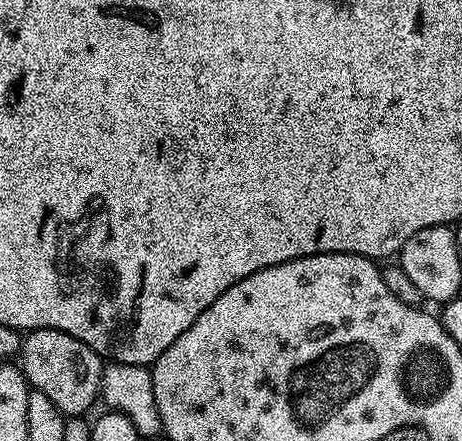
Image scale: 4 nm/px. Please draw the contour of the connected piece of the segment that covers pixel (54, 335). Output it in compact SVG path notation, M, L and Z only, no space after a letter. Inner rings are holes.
M58 330L28 331L24 335L19 351L19 365L21 373L24 374L25 381L29 383L30 387L43 392L43 396L47 396L47 400L51 400L51 404L55 404L55 408L59 408L61 413L66 416L88 415L93 401L95 403L98 401L103 359L94 350L87 348L87 344L75 340L75 336L71 336L67 332L59 332Z

